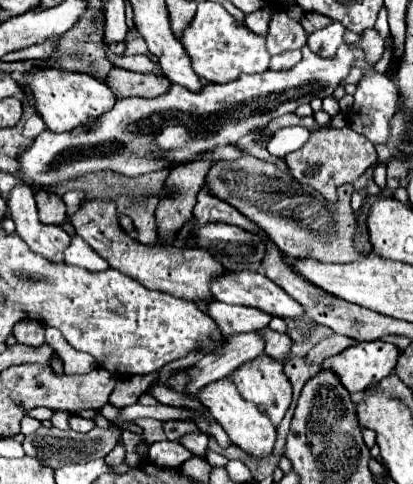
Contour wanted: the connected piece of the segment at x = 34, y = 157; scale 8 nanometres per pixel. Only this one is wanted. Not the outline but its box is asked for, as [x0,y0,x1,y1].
[17,28,395,186]

